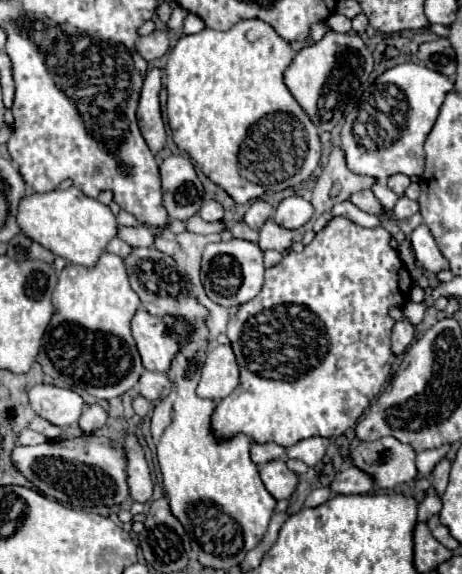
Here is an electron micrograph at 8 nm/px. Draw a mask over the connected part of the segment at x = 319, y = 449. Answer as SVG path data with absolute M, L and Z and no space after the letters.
M315 436L315 438L301 440L301 442L297 442L295 446L287 448L287 456L289 456L289 458L297 458L297 460L305 462L307 466L315 466L315 464L325 456L327 446L329 446L329 440L327 440L327 438Z

